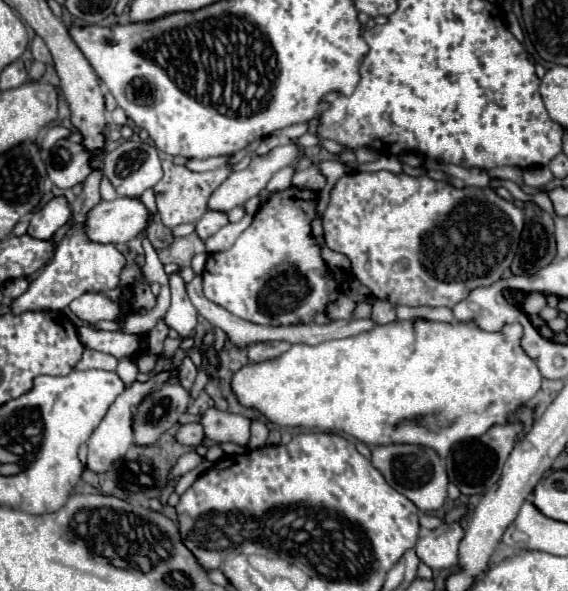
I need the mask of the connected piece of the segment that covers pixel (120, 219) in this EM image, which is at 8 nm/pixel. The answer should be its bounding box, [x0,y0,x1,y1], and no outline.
[84,198,148,242]

